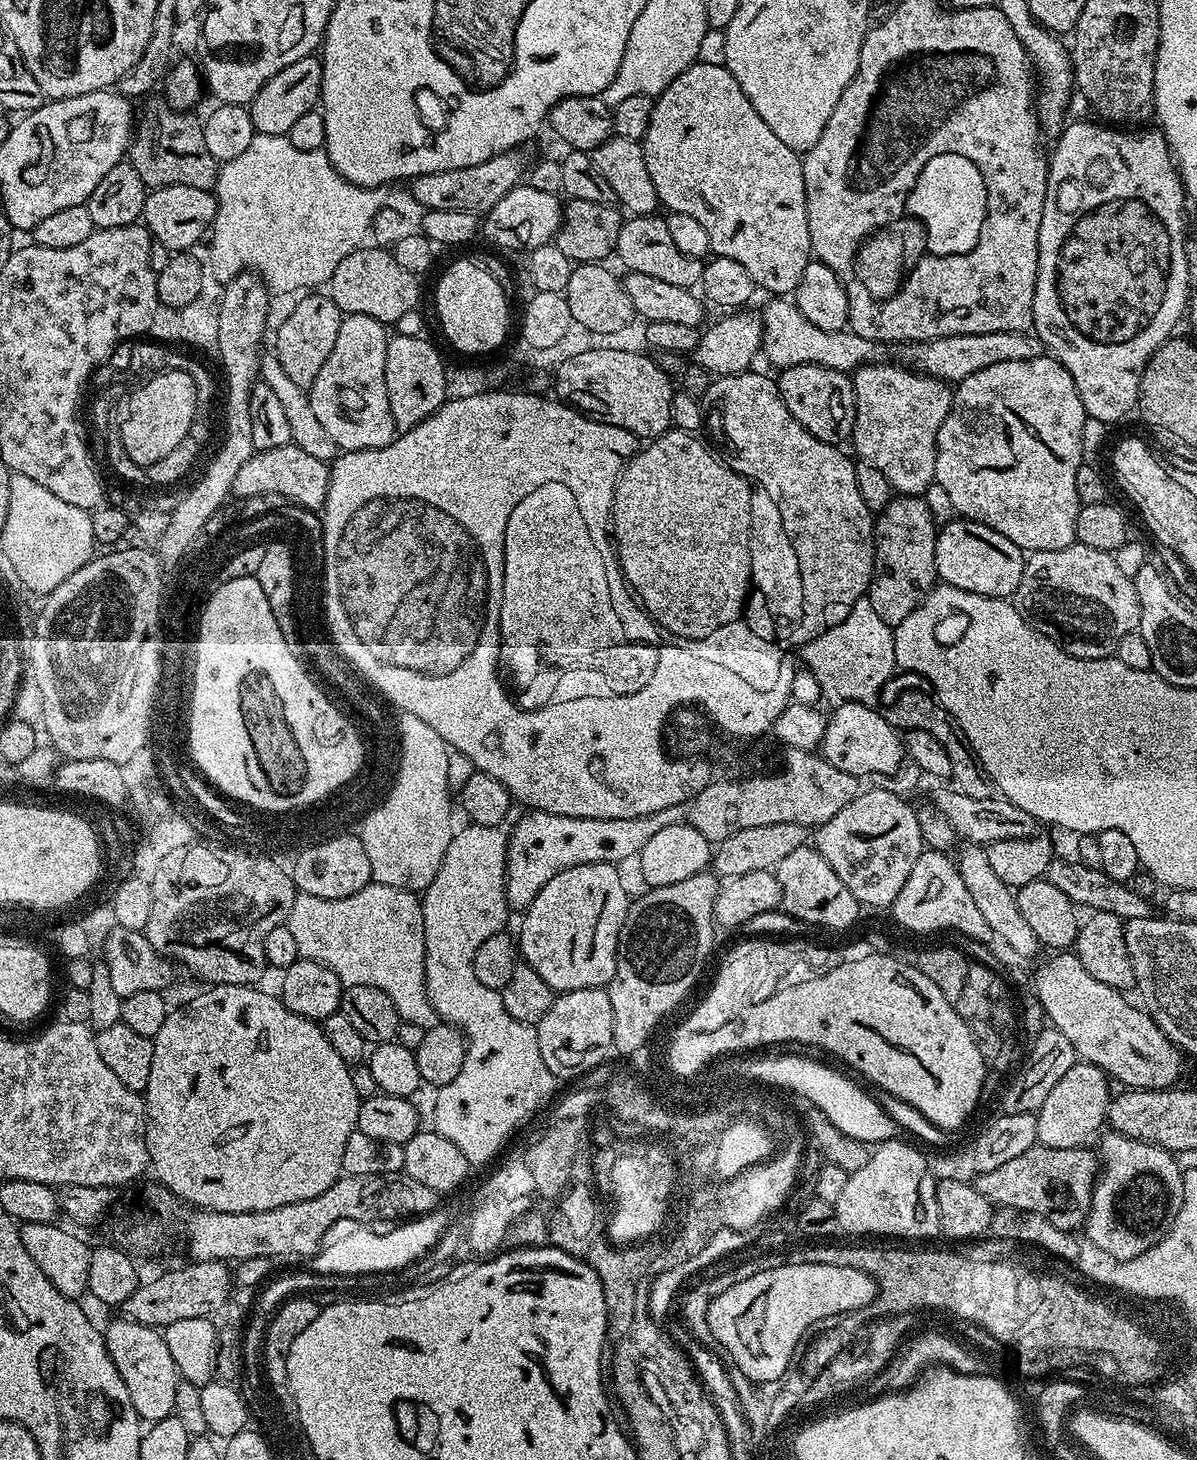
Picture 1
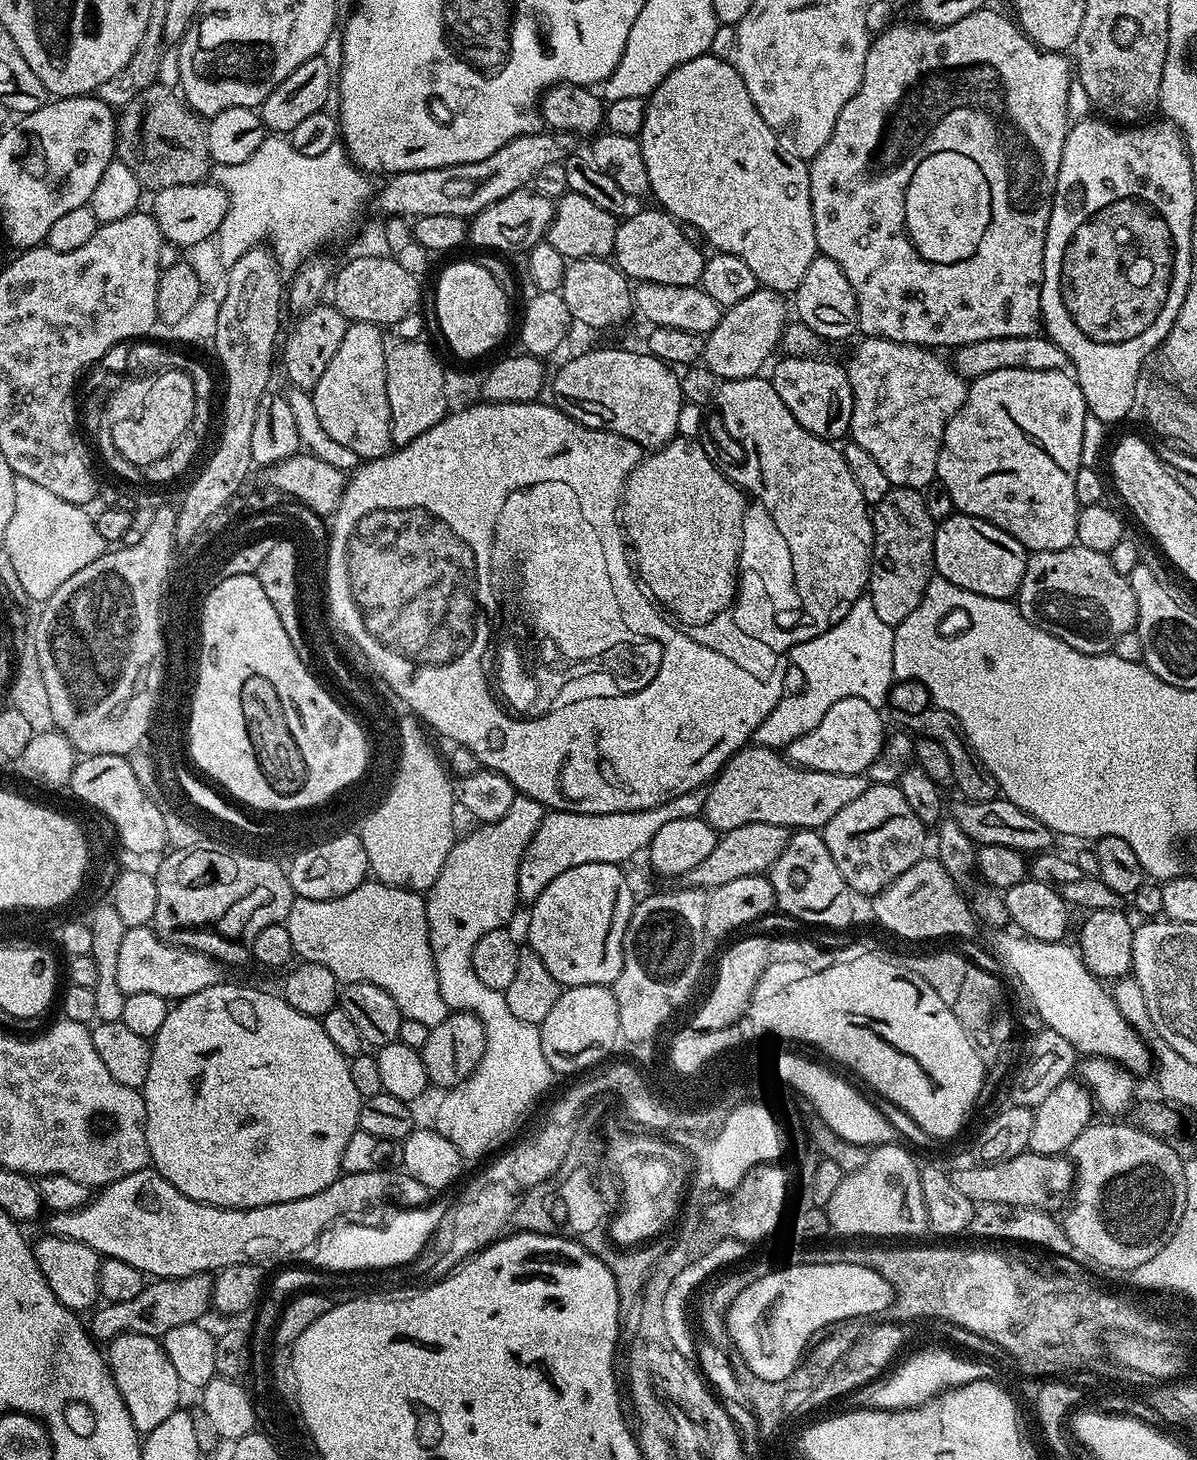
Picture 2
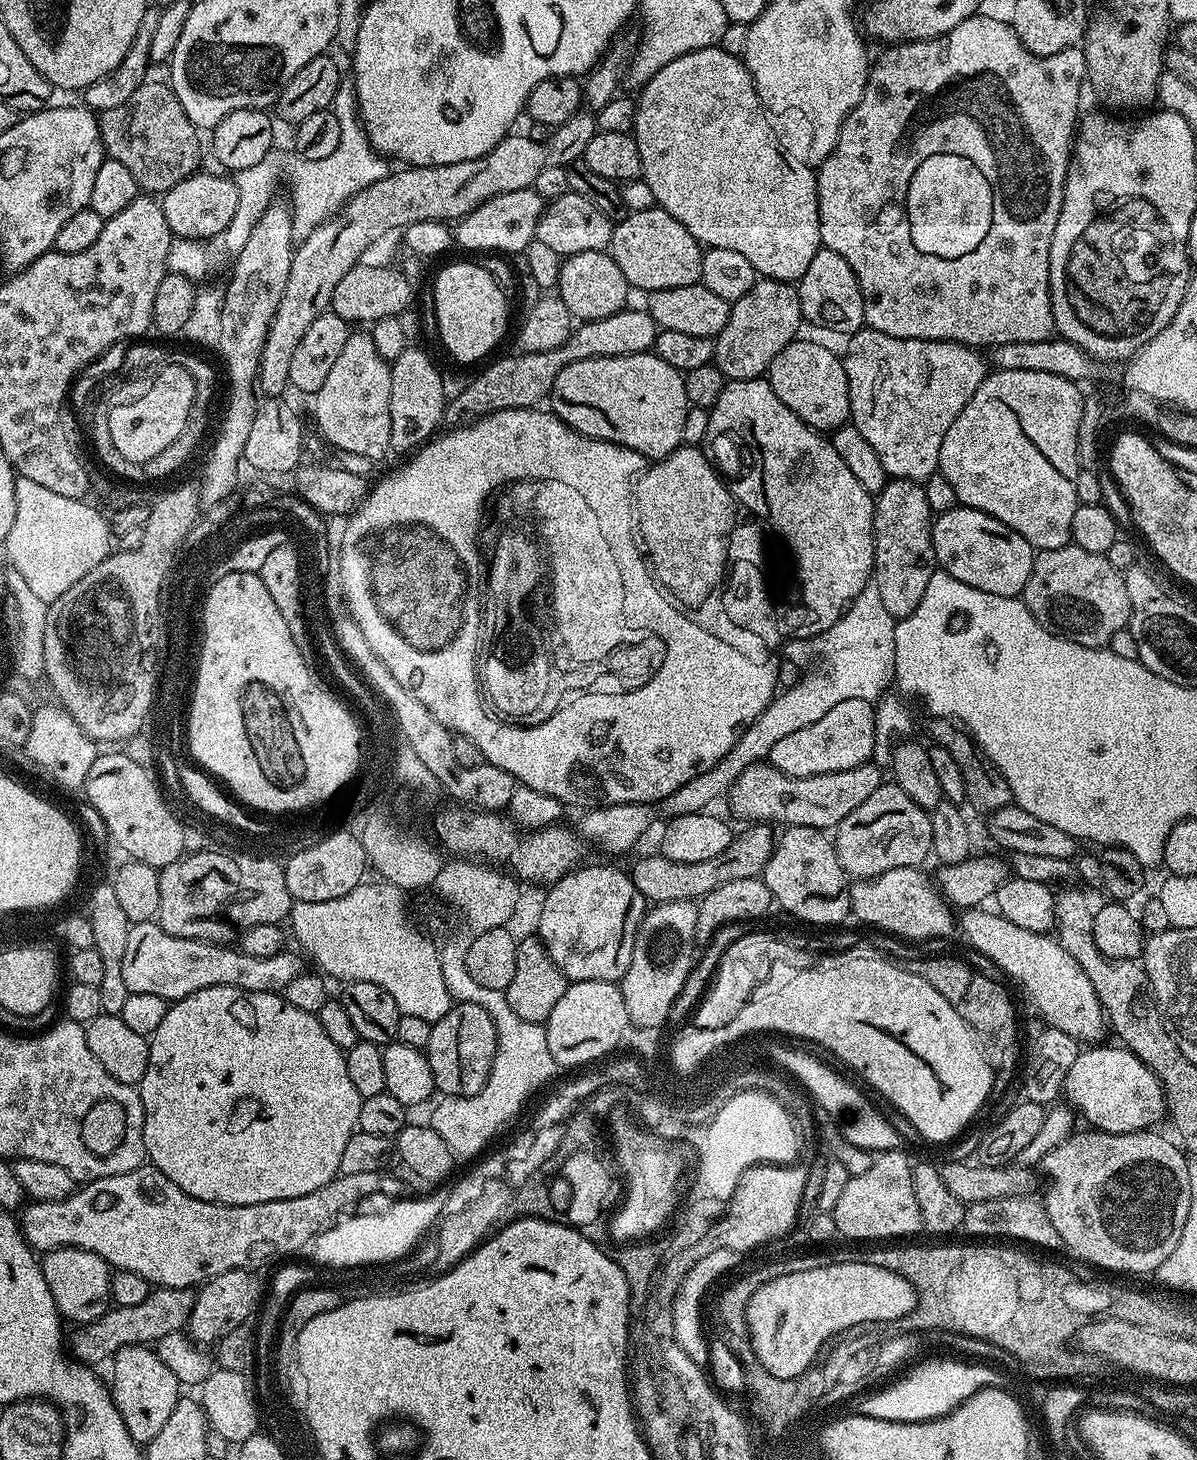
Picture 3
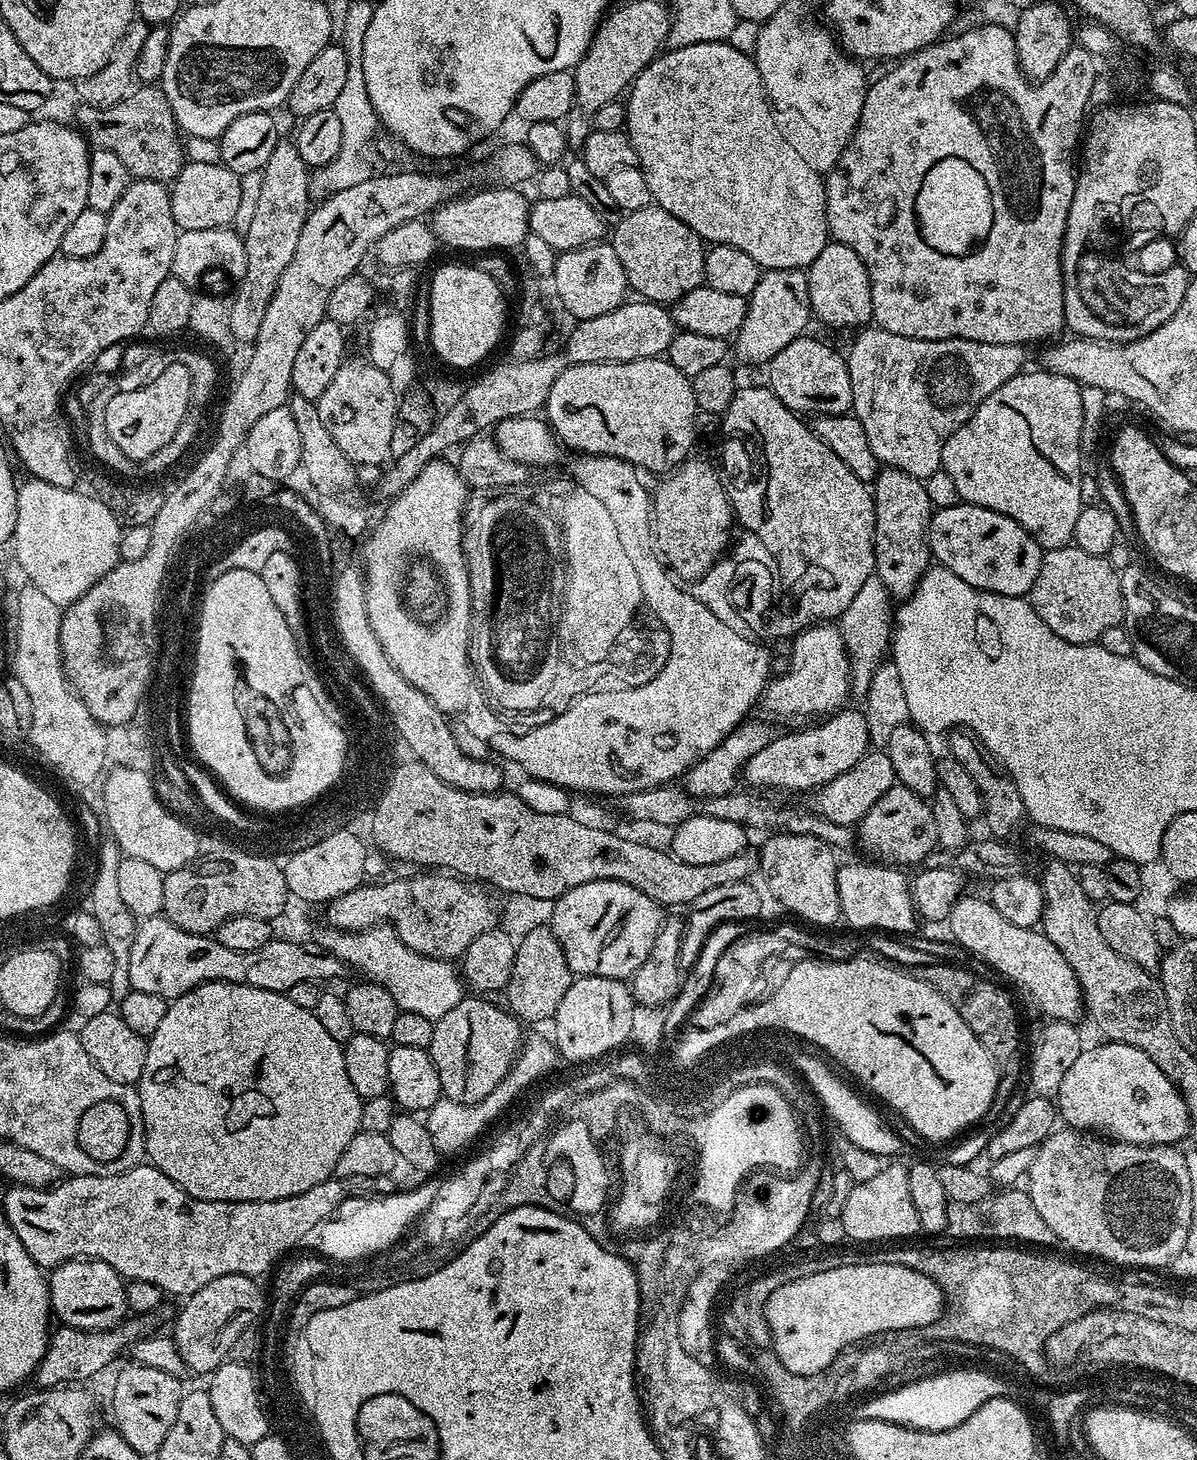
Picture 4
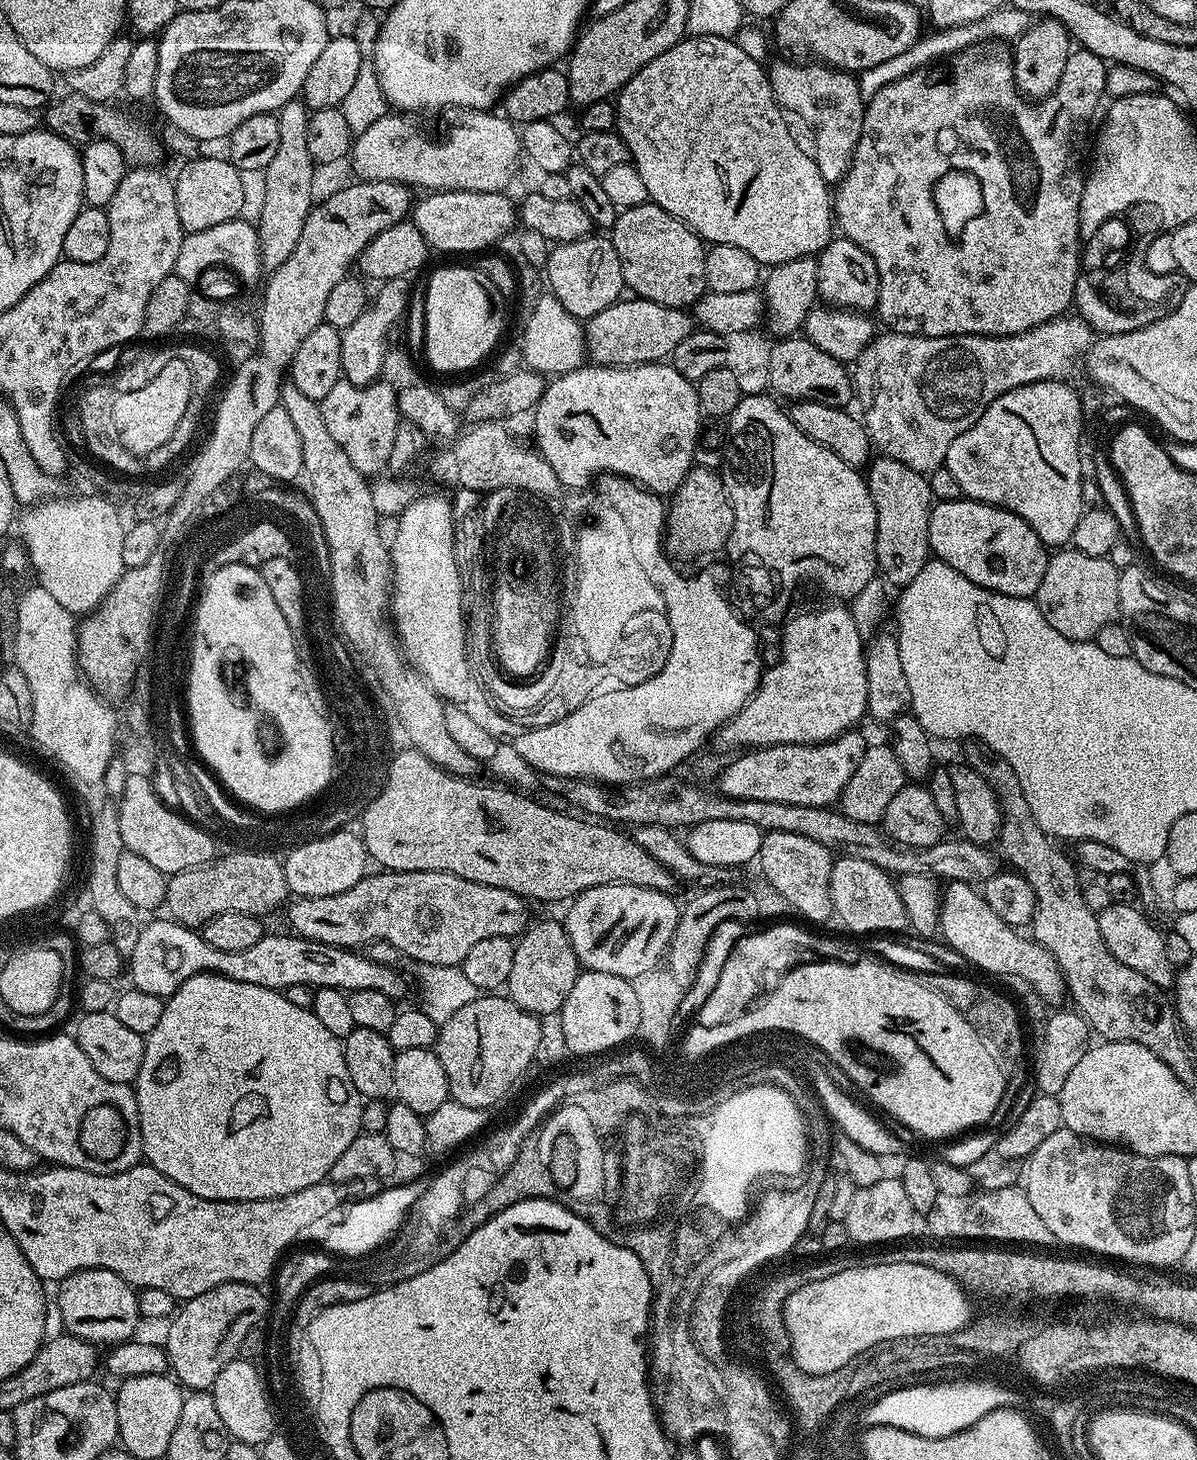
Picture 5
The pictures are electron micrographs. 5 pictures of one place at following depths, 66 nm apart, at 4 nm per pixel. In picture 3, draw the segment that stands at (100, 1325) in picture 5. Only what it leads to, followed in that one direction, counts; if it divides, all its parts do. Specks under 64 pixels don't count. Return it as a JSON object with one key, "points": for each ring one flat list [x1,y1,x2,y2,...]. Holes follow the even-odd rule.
{"points":[[55,1248,43,1253,39,1266,65,1321,73,1320,76,1326,89,1324,110,1308,112,1272,108,1263,98,1258,98,1254,81,1248]]}

